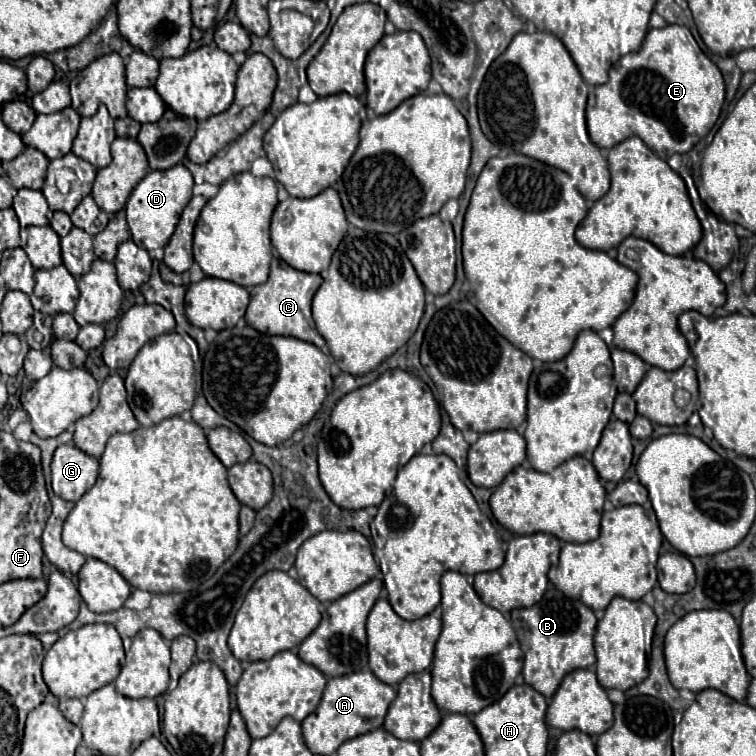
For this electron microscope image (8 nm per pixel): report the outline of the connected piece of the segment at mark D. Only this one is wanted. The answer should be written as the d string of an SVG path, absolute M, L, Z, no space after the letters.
M177 164L175 168L169 170L153 170L149 172L131 192L125 212L127 212L127 224L133 236L133 242L145 248L147 252L153 252L155 248L163 248L171 234L175 232L175 226L179 222L179 216L187 202L191 200L191 190L193 190L193 176L191 172L183 166Z

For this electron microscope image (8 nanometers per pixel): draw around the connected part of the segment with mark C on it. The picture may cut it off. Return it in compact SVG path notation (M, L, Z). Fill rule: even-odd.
M273 258L269 280L263 282L263 284L259 284L259 286L253 286L249 290L251 302L247 306L245 322L251 328L255 328L255 330L259 330L263 334L293 336L293 338L311 342L317 348L323 348L325 340L317 332L315 322L311 318L311 300L313 300L317 288L321 286L321 282L323 282L321 274L309 274L309 272L295 270L287 262L283 262L281 258Z

